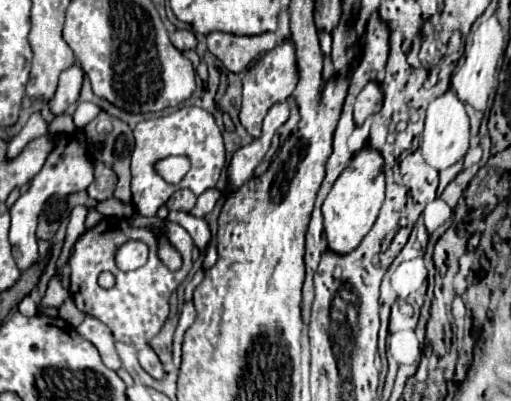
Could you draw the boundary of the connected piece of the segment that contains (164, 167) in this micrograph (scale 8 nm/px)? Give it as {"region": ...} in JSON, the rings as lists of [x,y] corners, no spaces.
{"region":[[[176,156],[176,158],[164,158],[164,162],[158,162],[156,170],[166,182],[178,184],[184,178],[184,174],[188,172],[188,166],[190,166],[188,158]]]}

